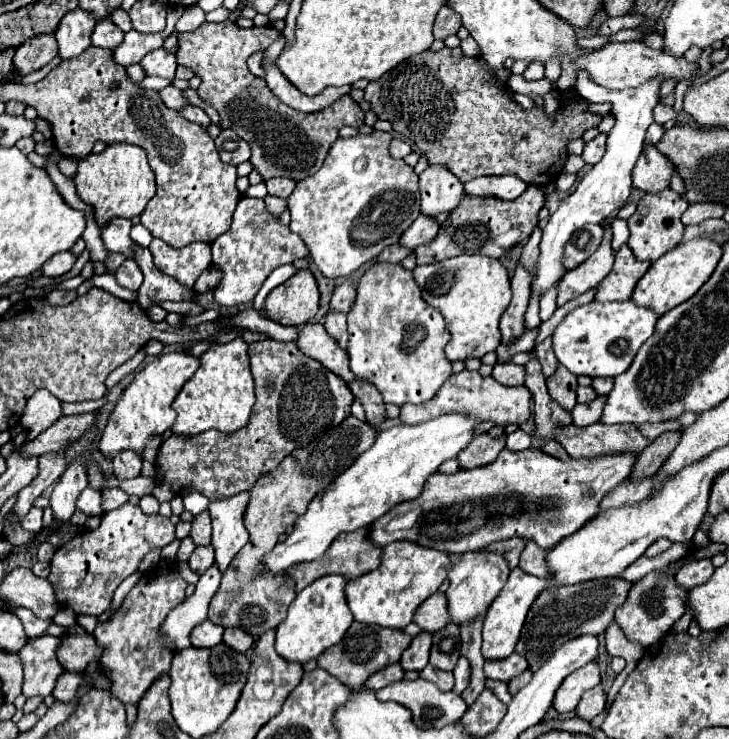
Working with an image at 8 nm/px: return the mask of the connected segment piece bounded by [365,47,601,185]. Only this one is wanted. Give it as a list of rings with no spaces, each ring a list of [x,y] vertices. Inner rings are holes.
[[[459,47],[441,51],[423,51],[421,55],[409,57],[399,63],[391,71],[387,71],[381,79],[371,81],[365,87],[365,101],[371,105],[371,111],[379,119],[393,121],[393,129],[401,139],[415,145],[415,149],[423,151],[429,163],[443,163],[449,171],[459,177],[463,183],[479,177],[479,175],[517,175],[529,185],[547,185],[553,183],[565,161],[567,161],[567,141],[583,135],[585,129],[597,127],[601,121],[599,115],[591,115],[585,109],[583,99],[569,99],[561,93],[561,107],[557,119],[551,121],[543,107],[535,107],[525,111],[519,103],[509,101],[503,89],[497,85],[495,72],[487,67],[483,57],[465,57]]]

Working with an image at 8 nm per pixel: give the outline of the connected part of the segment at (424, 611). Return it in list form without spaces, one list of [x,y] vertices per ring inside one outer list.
[[[433,593],[417,611],[413,617],[413,623],[417,623],[423,631],[435,633],[441,629],[441,625],[449,623],[449,613],[447,613],[447,599],[445,595]]]

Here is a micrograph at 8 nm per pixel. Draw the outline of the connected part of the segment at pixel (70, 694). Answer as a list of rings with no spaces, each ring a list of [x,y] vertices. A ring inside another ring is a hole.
[[[65,671],[65,673],[59,677],[59,681],[57,681],[55,689],[53,689],[55,699],[59,699],[59,701],[71,701],[71,699],[75,697],[75,691],[77,691],[81,679],[83,679],[81,675]]]

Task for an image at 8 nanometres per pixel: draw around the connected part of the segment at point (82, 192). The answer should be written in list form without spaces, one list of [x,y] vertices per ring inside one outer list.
[[[129,143],[107,145],[101,153],[89,153],[79,159],[75,175],[77,195],[95,207],[95,219],[99,225],[111,217],[135,217],[141,215],[151,197],[155,195],[155,173],[147,163],[145,149]]]

